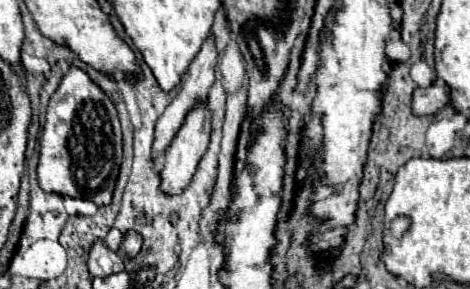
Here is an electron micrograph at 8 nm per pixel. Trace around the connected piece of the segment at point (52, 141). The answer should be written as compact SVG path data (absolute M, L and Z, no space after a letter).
M72 66L46 108L46 124L40 136L40 162L36 170L38 184L44 192L62 198L82 198L96 206L108 206L112 202L120 164L122 132L118 112L112 100L88 78L88 74Z

